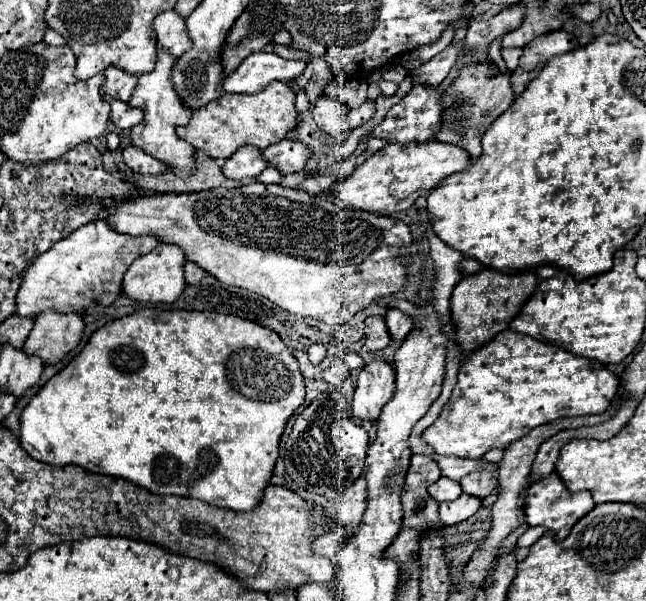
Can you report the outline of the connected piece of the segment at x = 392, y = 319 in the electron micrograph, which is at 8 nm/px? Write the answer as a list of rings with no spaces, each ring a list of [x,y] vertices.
[[[389,308],[387,310],[387,316],[385,316],[385,322],[387,322],[387,328],[389,328],[389,334],[393,340],[405,340],[413,328],[413,318],[403,314],[401,310],[397,308]]]

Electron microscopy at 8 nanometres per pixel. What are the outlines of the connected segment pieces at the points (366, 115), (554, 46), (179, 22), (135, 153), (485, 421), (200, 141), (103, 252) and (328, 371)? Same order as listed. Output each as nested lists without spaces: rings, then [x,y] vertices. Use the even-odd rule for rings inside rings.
[[[367,100],[367,102],[363,102],[359,108],[349,110],[349,126],[351,126],[351,128],[357,128],[357,126],[365,124],[373,114],[375,114],[375,102]]]
[[[555,30],[551,34],[543,34],[543,38],[535,38],[535,42],[529,42],[523,48],[517,70],[511,72],[511,86],[515,96],[519,96],[527,88],[527,84],[539,74],[539,70],[547,64],[551,56],[565,54],[573,48],[577,48],[577,40],[565,30]]]
[[[167,10],[159,14],[153,22],[157,32],[157,42],[167,48],[175,58],[183,56],[187,48],[191,48],[191,36],[187,34],[185,18],[181,18],[175,10]]]
[[[133,144],[123,148],[123,160],[129,170],[139,172],[139,174],[161,174],[167,170],[167,166],[163,166],[163,162],[159,162],[157,158],[151,158],[147,152],[139,150]]]
[[[509,328],[463,360],[451,400],[421,438],[441,456],[483,458],[491,448],[503,450],[535,426],[565,416],[605,412],[617,388],[619,378],[601,362],[593,364],[567,350],[543,346]]]
[[[275,80],[257,94],[223,94],[215,102],[201,106],[193,112],[187,126],[177,128],[177,136],[211,158],[229,158],[245,144],[267,148],[269,144],[279,142],[289,134],[289,130],[295,128],[297,116],[295,92],[289,88],[289,84]]]
[[[105,218],[89,222],[79,230],[73,230],[67,238],[55,242],[51,250],[41,254],[35,264],[29,266],[17,294],[17,314],[33,318],[47,308],[57,312],[79,310],[81,314],[99,312],[115,302],[121,290],[121,278],[131,262],[151,252],[157,244],[159,238],[155,236],[119,234]]]
[[[335,358],[325,370],[323,370],[323,380],[333,384],[333,386],[341,386],[347,378],[349,378],[349,368],[341,358]]]

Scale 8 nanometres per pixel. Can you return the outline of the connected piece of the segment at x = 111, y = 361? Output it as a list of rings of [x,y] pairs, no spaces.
[[[145,308],[135,314],[117,318],[105,324],[103,328],[99,328],[97,332],[93,332],[85,348],[61,372],[57,372],[45,386],[39,388],[39,392],[29,400],[29,404],[25,406],[21,414],[19,440],[25,450],[37,450],[37,452],[27,452],[29,456],[33,456],[35,460],[47,462],[51,466],[77,464],[85,468],[87,472],[131,480],[133,484],[145,486],[149,492],[155,492],[155,494],[199,498],[211,506],[247,512],[257,506],[279,456],[279,438],[287,426],[287,420],[295,414],[295,410],[303,404],[303,400],[305,400],[305,382],[299,372],[299,364],[289,352],[289,348],[283,344],[283,340],[273,330],[237,316],[227,316],[217,312]]]

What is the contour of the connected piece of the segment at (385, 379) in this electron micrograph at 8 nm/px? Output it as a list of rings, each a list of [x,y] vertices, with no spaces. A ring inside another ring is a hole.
[[[373,360],[365,364],[357,378],[351,412],[361,420],[377,420],[381,408],[395,392],[395,370],[391,364]]]

